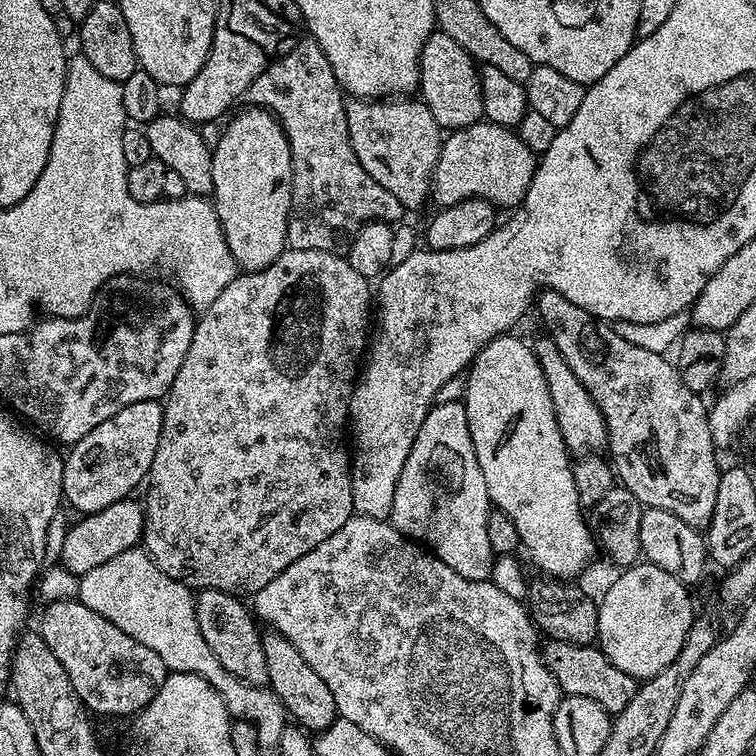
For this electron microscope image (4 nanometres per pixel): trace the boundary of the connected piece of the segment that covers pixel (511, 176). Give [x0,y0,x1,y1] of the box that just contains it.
[431,122,537,210]

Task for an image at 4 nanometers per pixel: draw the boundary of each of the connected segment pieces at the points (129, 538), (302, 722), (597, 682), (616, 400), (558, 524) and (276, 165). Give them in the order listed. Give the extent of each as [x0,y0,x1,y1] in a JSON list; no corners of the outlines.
[[59,499,144,577],[263,631,338,734],[542,640,638,714],[535,290,721,530],[462,334,598,578],[212,106,292,272]]

